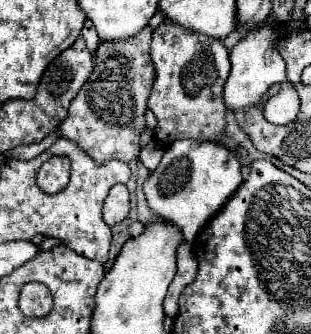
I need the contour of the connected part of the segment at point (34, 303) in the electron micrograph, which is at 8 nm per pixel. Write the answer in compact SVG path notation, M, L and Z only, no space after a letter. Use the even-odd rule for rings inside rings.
M27 283L20 292L19 308L26 316L44 316L52 308L52 294L42 283Z

